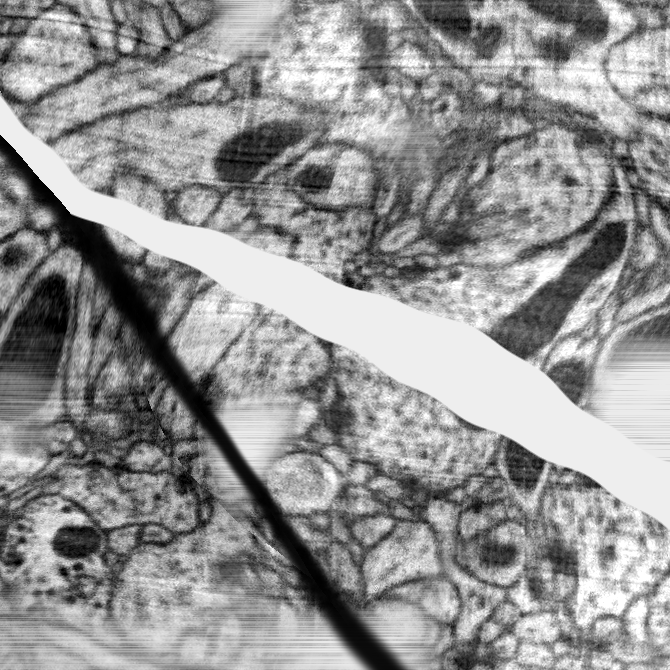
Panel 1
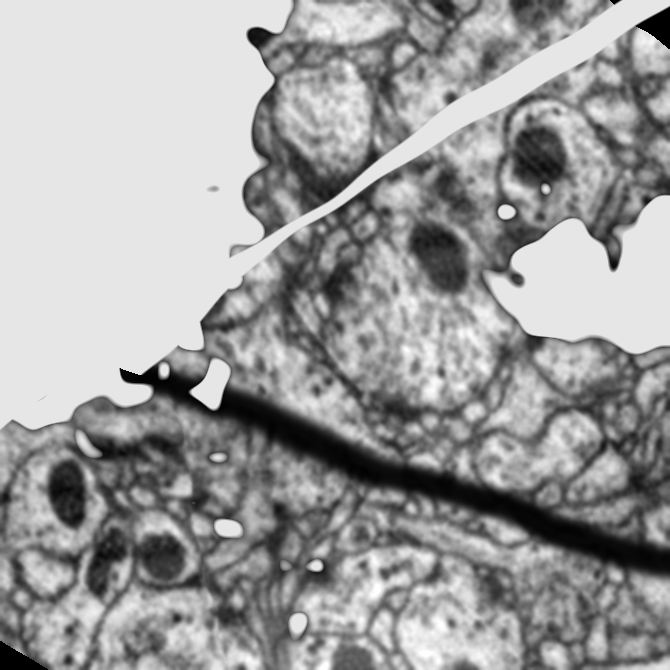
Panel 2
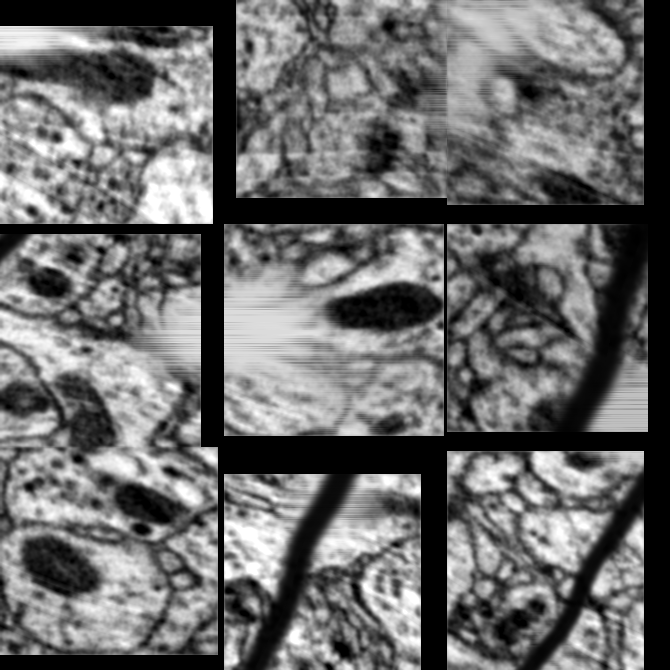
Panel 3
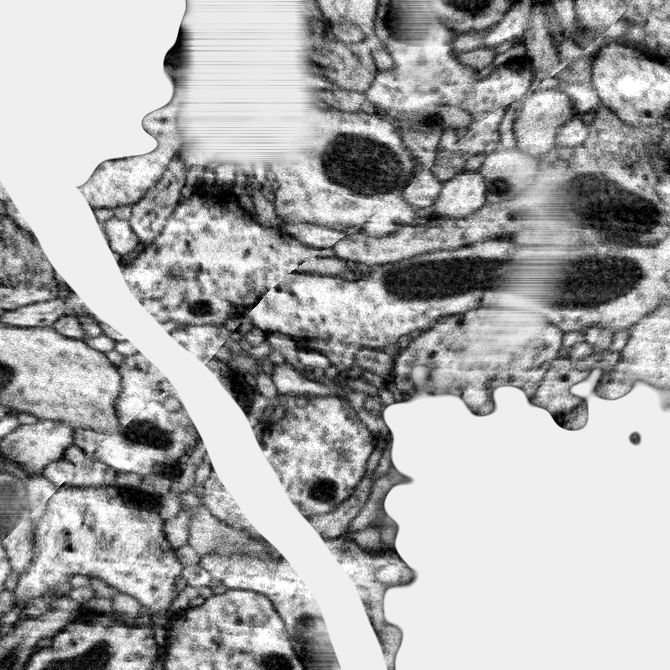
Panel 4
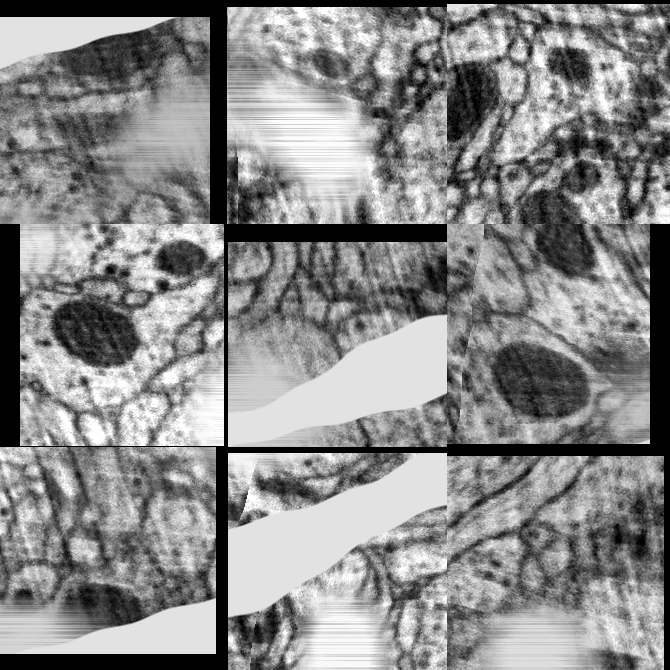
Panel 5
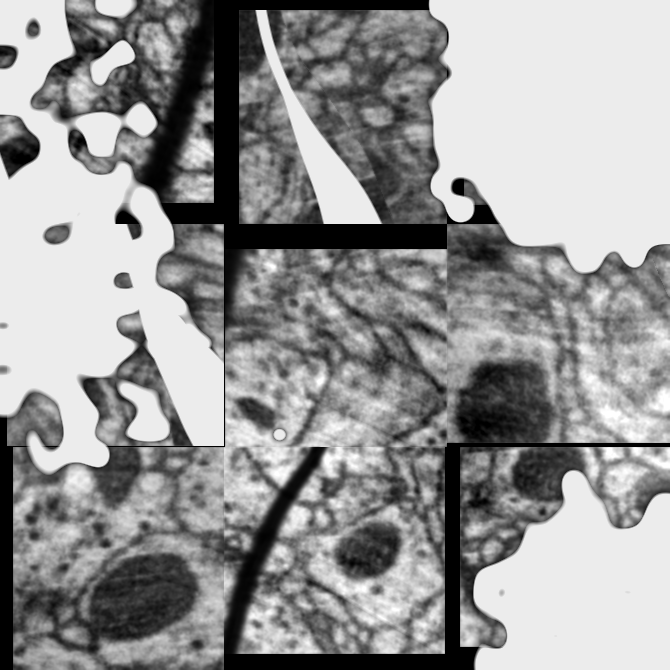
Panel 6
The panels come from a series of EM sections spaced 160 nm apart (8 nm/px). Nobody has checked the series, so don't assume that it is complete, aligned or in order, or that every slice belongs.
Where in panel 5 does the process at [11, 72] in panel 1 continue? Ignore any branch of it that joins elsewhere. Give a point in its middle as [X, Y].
[179, 532]

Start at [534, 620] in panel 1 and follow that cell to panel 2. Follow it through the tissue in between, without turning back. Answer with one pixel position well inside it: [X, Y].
[649, 388]

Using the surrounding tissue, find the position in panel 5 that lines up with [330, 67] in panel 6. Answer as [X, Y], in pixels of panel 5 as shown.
[115, 487]

